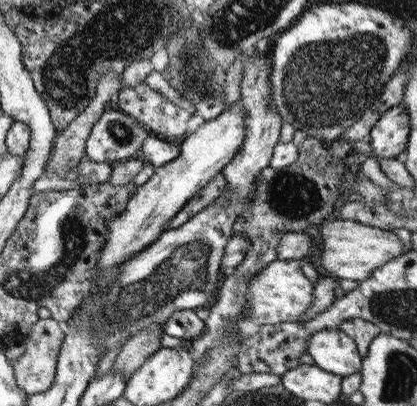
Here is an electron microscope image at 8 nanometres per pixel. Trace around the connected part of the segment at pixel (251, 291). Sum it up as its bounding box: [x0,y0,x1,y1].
[242,260,313,326]

